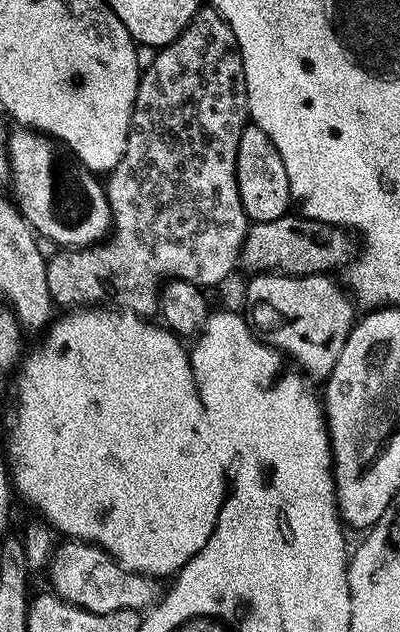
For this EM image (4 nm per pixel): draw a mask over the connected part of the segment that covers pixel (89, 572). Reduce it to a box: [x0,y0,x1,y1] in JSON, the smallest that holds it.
[47,538,158,614]

